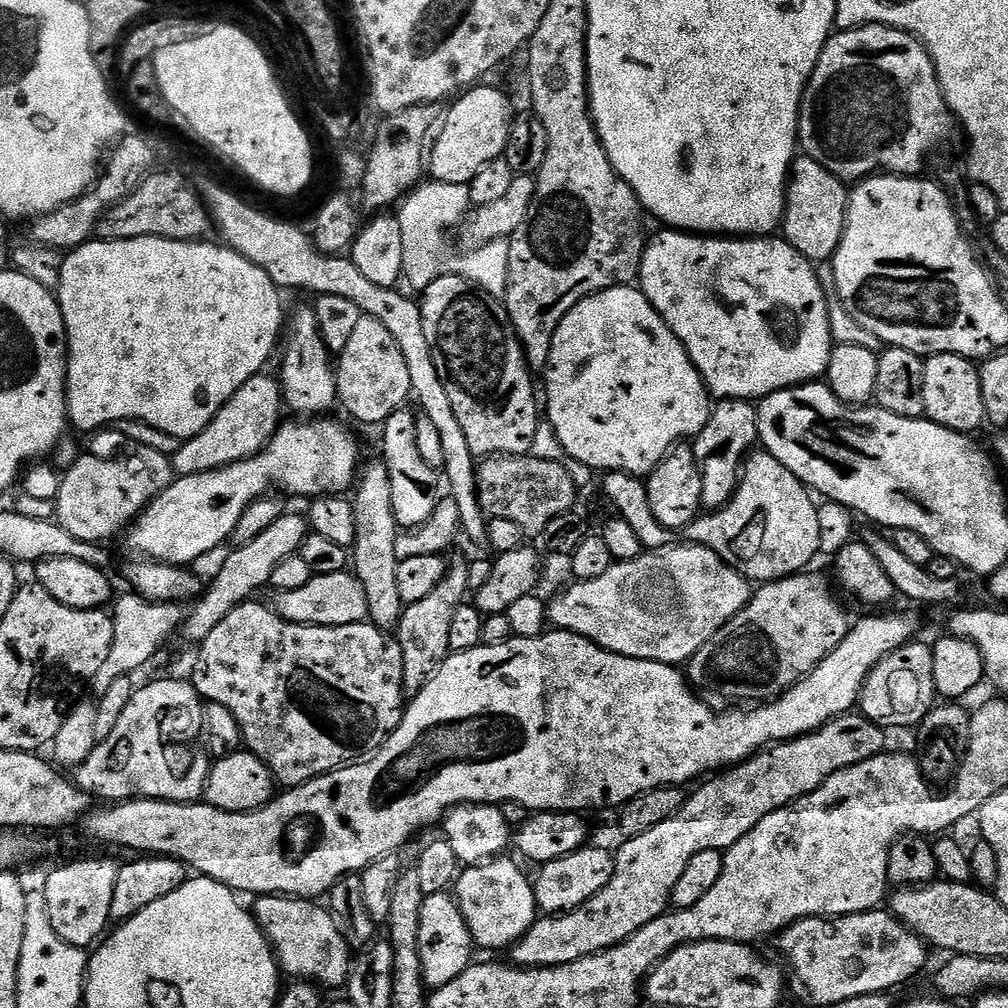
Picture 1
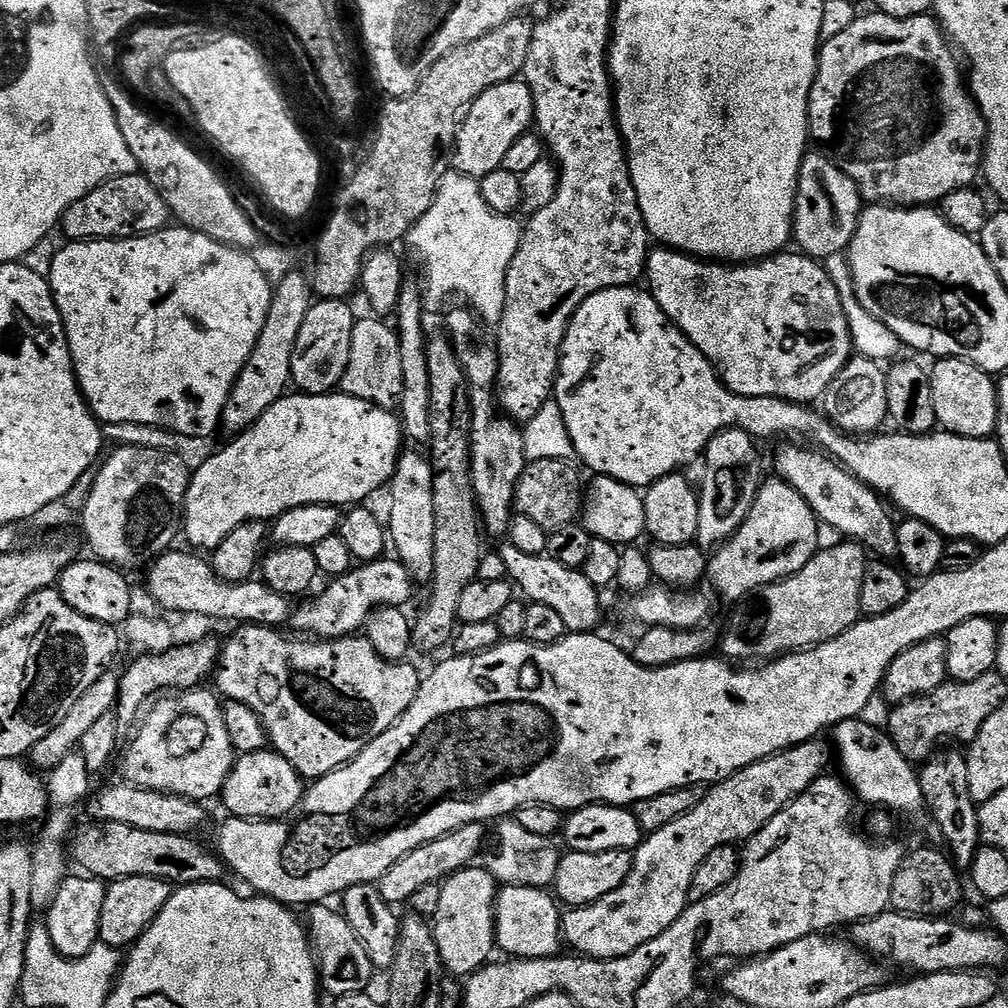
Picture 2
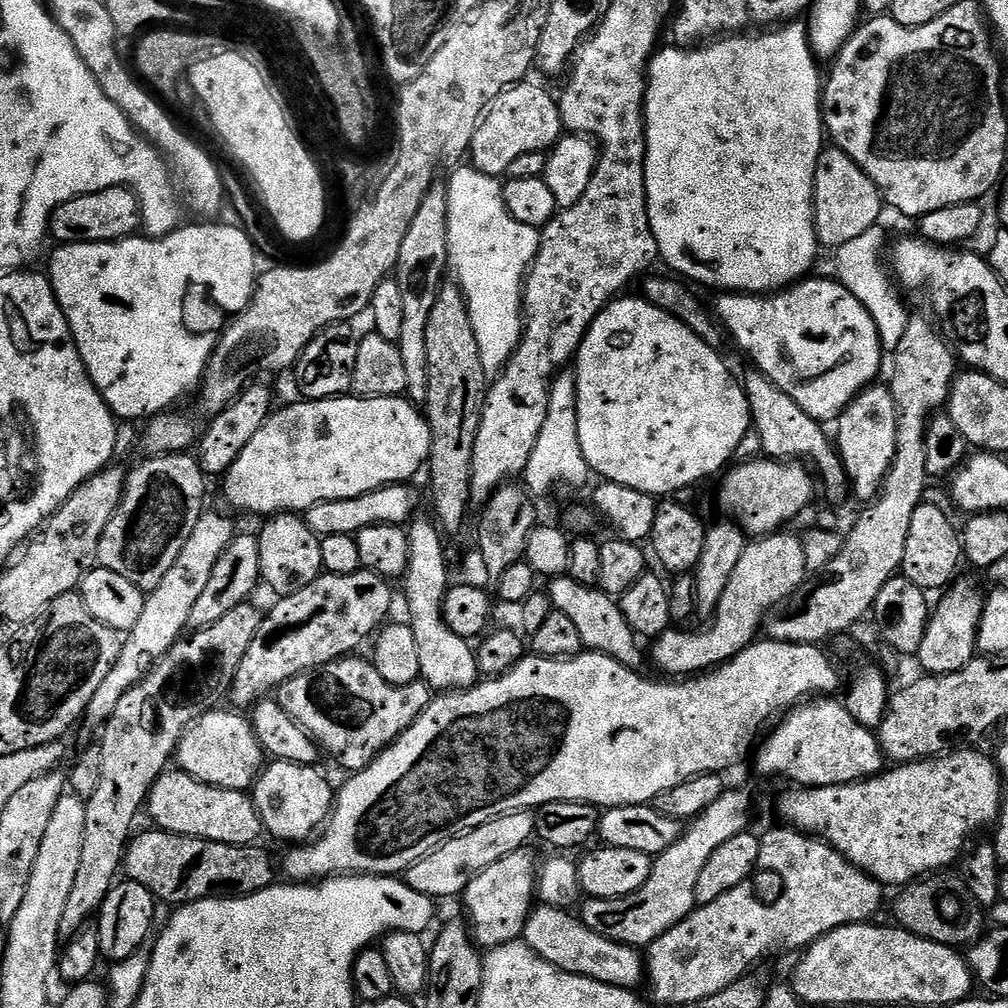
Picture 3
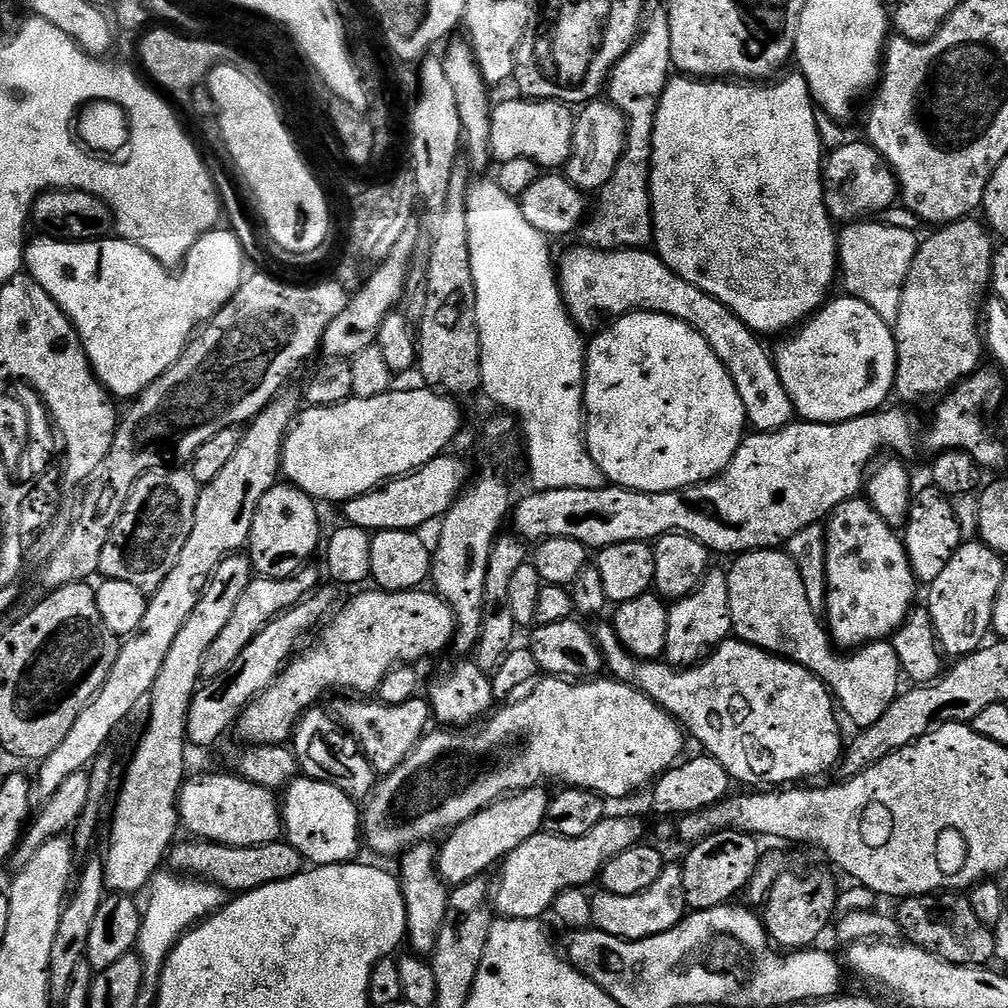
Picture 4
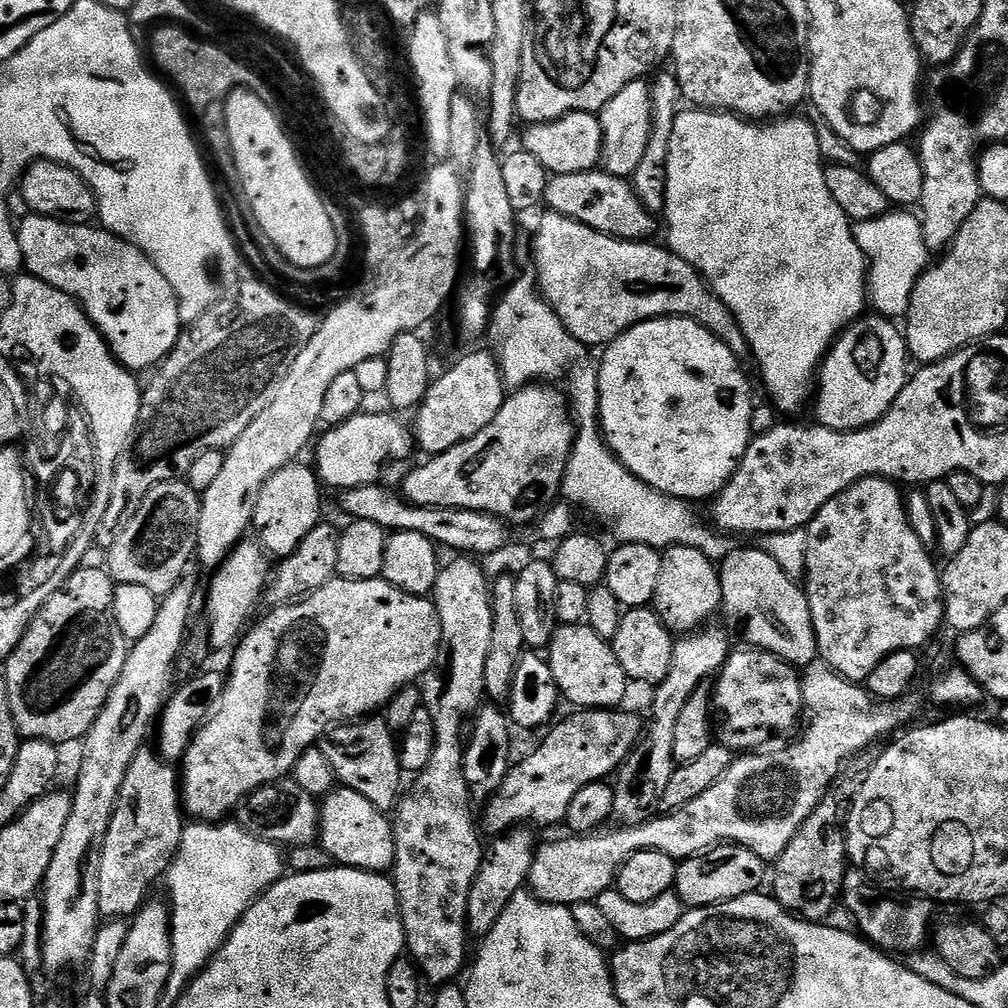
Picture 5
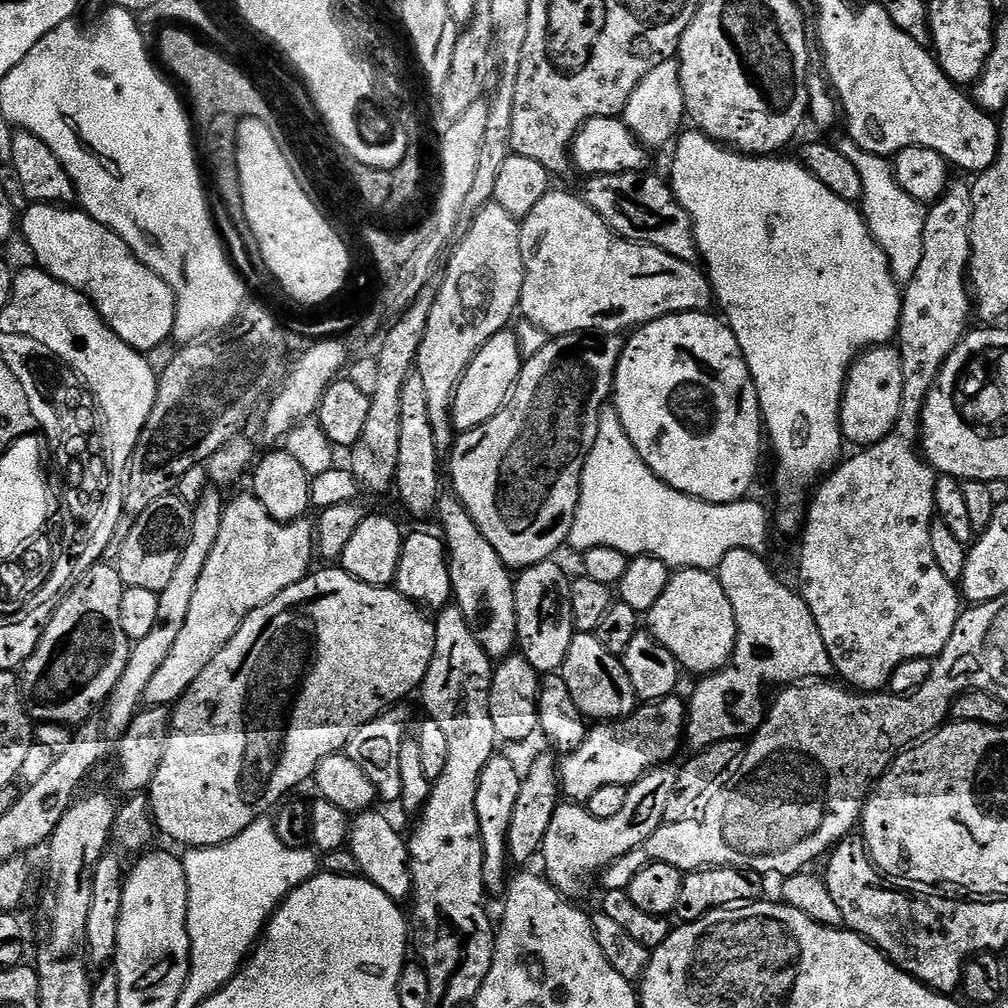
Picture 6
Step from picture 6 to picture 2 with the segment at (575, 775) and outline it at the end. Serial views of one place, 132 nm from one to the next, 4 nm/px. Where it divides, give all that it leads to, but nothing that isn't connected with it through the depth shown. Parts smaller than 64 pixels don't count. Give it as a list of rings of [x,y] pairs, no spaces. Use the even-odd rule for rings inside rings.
[[[467,824],[456,832],[446,834],[418,850],[410,852],[406,859],[399,860],[386,875],[378,881],[378,887],[382,898],[386,903],[393,906],[400,906],[408,902],[412,895],[418,895],[419,891],[428,884],[439,885],[448,879],[455,872],[469,867],[472,860],[480,852],[484,844],[484,824]]]

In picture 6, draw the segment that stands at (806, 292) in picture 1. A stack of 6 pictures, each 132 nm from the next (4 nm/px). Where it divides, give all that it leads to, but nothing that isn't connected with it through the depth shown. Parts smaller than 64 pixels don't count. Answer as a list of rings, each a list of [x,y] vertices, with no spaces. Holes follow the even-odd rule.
[[[881,346],[861,352],[848,369],[840,403],[840,432],[849,445],[869,448],[892,433],[902,410],[902,358],[899,347]]]

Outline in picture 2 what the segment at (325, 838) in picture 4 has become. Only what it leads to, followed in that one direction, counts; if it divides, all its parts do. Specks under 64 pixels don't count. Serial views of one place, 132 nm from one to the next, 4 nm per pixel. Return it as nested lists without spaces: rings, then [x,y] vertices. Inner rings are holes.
[[[275,750],[241,755],[234,765],[234,771],[224,785],[222,801],[228,807],[227,815],[237,820],[279,820],[299,809],[304,803],[306,781],[303,776],[279,756]]]

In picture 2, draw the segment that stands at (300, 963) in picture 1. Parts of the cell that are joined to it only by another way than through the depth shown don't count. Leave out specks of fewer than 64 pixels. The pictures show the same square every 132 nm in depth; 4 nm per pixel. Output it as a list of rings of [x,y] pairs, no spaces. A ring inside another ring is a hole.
[[[327,903],[313,904],[307,909],[306,927],[310,933],[312,947],[316,953],[322,988],[332,998],[341,996],[358,996],[369,991],[372,975],[377,975],[378,969],[372,964],[370,954],[366,954],[366,946],[354,934],[350,922],[344,917],[343,911],[336,912]]]

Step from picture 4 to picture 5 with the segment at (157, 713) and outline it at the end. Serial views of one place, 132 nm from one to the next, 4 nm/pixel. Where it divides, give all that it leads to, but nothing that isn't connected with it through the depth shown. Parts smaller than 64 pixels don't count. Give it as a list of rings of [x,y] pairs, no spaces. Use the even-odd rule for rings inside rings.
[[[145,746],[137,752],[134,762],[130,762],[130,770],[126,770],[126,778],[122,778],[122,790],[118,790],[116,805],[110,818],[110,826],[106,830],[104,845],[100,851],[98,862],[98,906],[101,917],[131,918],[144,907],[148,891],[156,879],[163,877],[172,867],[178,846],[182,842],[182,834],[186,827],[182,815],[182,797],[178,785],[178,772],[169,761],[161,758],[151,747]]]

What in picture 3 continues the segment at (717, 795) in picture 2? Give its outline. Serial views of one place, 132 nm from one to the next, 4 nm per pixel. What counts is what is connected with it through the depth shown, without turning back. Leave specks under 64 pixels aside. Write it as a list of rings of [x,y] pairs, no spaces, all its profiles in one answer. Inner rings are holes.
[[[725,790],[710,806],[695,820],[685,827],[684,835],[678,838],[670,850],[655,857],[652,861],[650,878],[646,878],[646,886],[634,890],[634,894],[626,894],[622,898],[609,900],[585,899],[582,919],[584,925],[594,934],[602,934],[602,938],[613,940],[619,944],[629,944],[637,950],[647,949],[649,944],[666,934],[678,922],[682,922],[698,906],[696,902],[696,887],[698,874],[702,874],[702,866],[710,862],[710,854],[722,846],[730,838],[749,827],[748,819],[752,816],[752,796],[748,792],[732,792]]]

